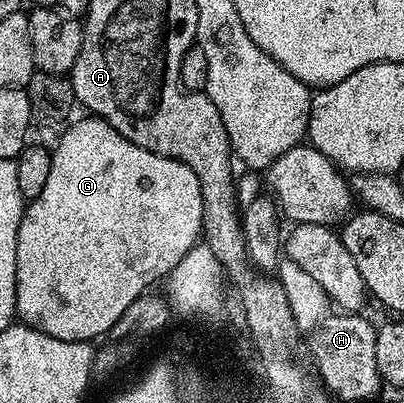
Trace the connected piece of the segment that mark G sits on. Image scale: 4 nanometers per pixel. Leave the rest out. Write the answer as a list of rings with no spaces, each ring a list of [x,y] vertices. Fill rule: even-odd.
[[[92,114],[86,115],[86,120],[77,120],[57,140],[57,145],[52,145],[53,161],[51,174],[43,185],[40,194],[25,205],[25,212],[19,222],[19,238],[17,239],[17,311],[20,323],[29,328],[39,330],[51,338],[60,340],[96,341],[96,336],[109,334],[112,327],[119,321],[120,316],[136,299],[145,295],[149,287],[156,280],[164,281],[173,268],[198,243],[203,232],[205,211],[203,198],[199,190],[199,178],[186,164],[172,160],[166,156],[155,154],[143,146],[135,146],[123,134],[119,134],[108,122]]]

